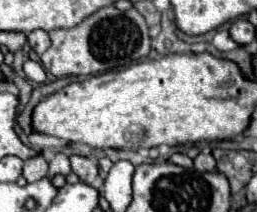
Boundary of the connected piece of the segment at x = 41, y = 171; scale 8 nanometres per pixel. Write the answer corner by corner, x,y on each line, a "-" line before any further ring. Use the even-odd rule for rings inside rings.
37,154
33,158
27,158
23,164
23,176
27,182
37,182
47,176
47,160
43,154

